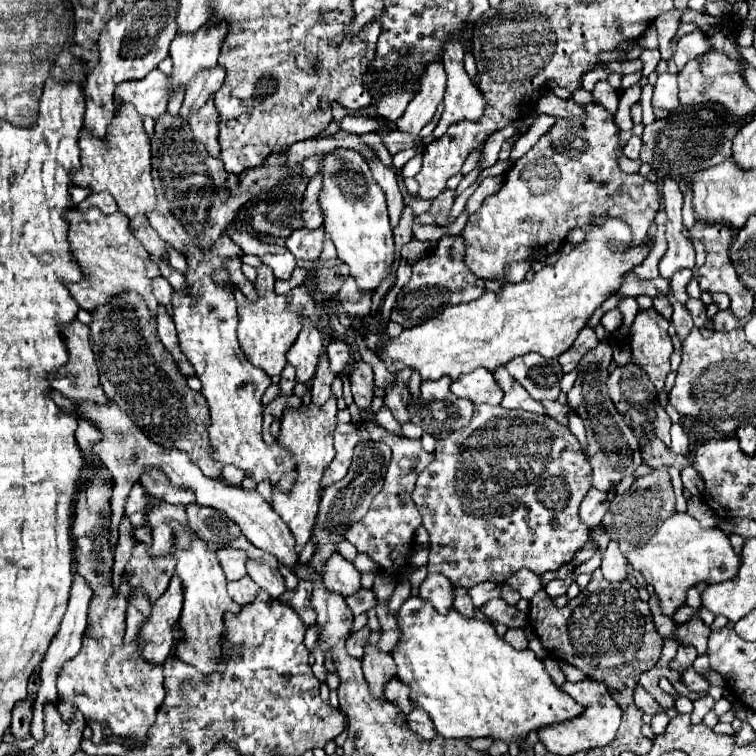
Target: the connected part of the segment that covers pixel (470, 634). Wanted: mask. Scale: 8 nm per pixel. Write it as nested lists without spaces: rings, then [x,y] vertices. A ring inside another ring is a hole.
[[[408,598],[396,614],[400,626],[400,642],[392,656],[398,666],[398,678],[412,688],[412,702],[426,710],[436,726],[436,732],[444,738],[492,738],[506,744],[526,742],[530,732],[538,732],[544,726],[574,720],[584,712],[572,696],[554,686],[552,678],[544,670],[542,660],[532,650],[514,650],[504,642],[492,624],[482,620],[468,620],[456,610],[442,616],[434,606],[422,598]]]

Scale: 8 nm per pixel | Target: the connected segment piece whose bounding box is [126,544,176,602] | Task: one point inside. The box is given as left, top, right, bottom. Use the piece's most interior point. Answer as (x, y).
(153, 574)

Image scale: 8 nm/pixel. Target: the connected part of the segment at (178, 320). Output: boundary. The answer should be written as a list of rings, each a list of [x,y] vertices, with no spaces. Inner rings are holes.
[[[226,232],[214,242],[212,248],[186,248],[188,272],[186,288],[172,294],[172,318],[178,330],[182,352],[194,366],[196,376],[202,382],[202,394],[208,400],[212,422],[208,426],[212,460],[222,464],[232,464],[244,470],[254,482],[268,480],[280,492],[288,494],[296,482],[296,462],[288,448],[280,444],[266,444],[262,438],[262,394],[270,386],[270,378],[264,370],[254,368],[248,356],[242,352],[236,336],[238,312],[234,292],[240,290],[250,302],[258,300],[254,284],[242,274],[240,256],[244,252],[240,246],[228,238]],[[226,268],[228,282],[220,284],[214,280],[214,270]]]

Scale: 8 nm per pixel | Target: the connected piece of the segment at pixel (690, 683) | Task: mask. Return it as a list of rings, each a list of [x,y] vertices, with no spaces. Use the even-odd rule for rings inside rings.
[[[692,666],[684,670],[682,680],[684,680],[684,684],[686,684],[690,690],[696,690],[696,692],[708,692],[708,688],[710,688],[708,682],[706,682],[706,678],[704,678],[702,674],[698,674]]]

